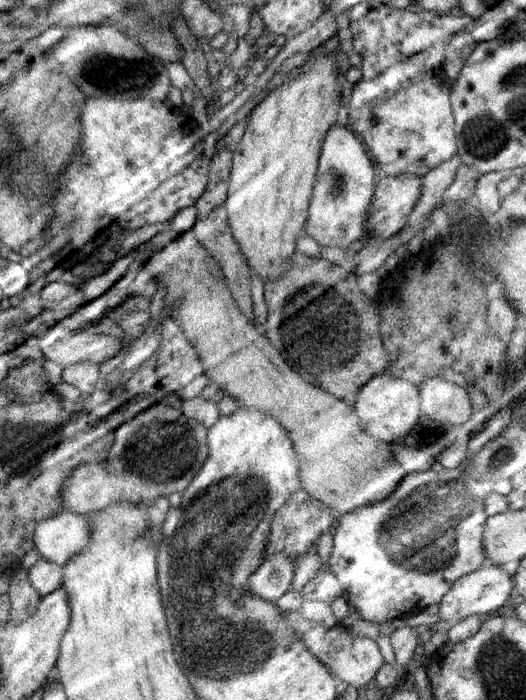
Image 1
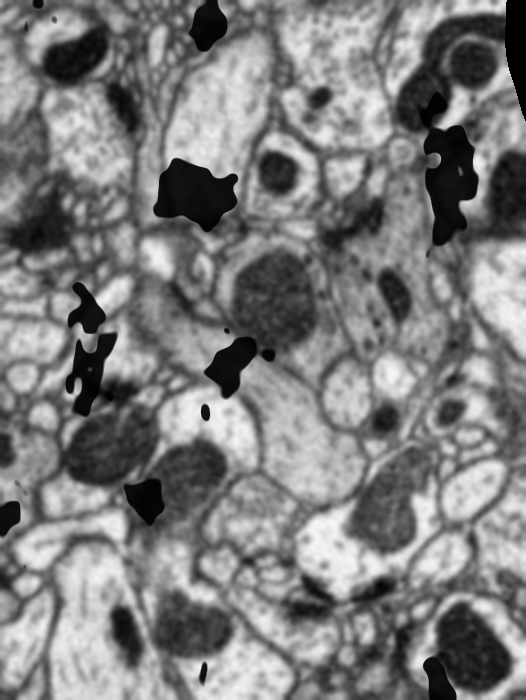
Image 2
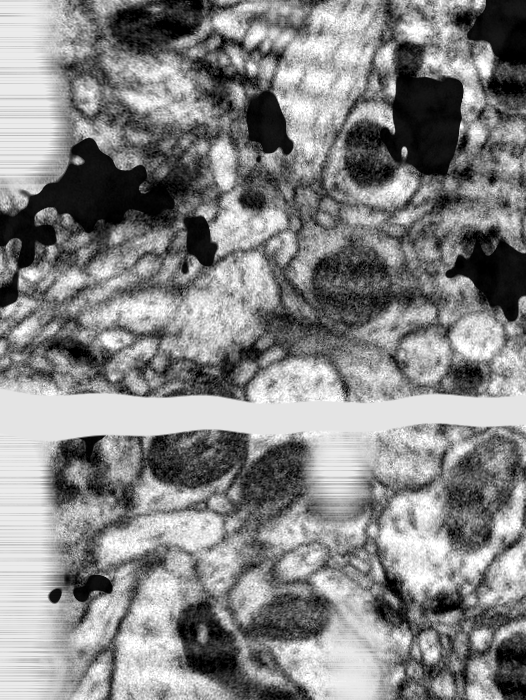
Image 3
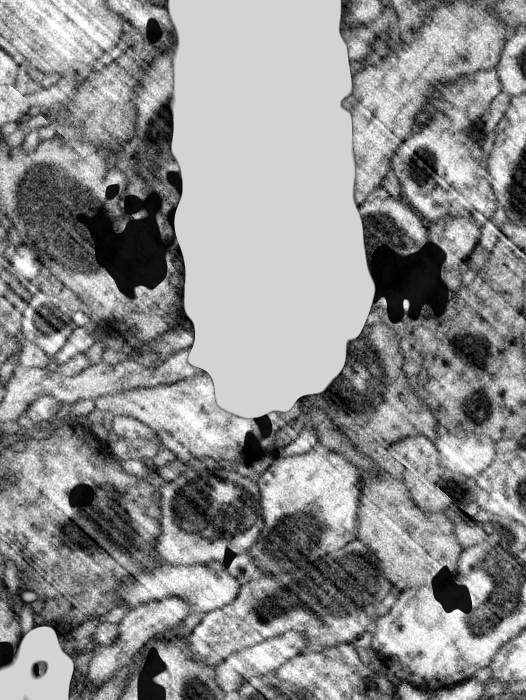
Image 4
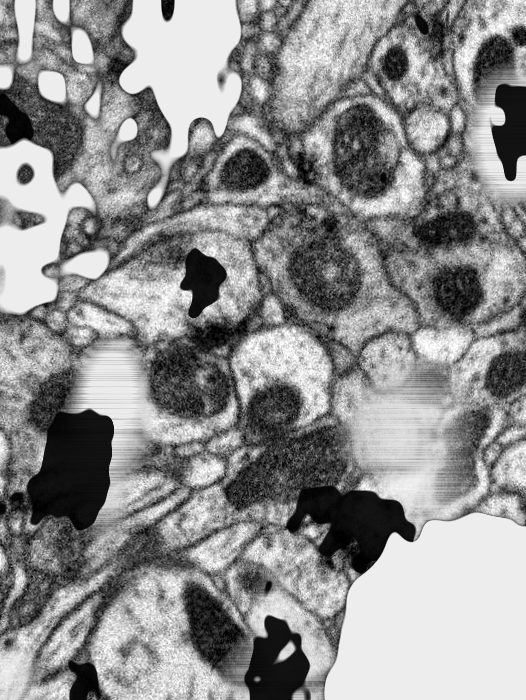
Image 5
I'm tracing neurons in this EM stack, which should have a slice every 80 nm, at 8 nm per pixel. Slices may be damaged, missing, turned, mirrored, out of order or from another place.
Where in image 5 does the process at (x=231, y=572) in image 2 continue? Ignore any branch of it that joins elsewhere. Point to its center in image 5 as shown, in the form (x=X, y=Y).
(x=215, y=553)

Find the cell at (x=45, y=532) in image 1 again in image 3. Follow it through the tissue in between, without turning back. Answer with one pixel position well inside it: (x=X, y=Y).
(x=187, y=529)

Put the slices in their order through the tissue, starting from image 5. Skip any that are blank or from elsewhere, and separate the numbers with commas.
5, 4, 3, 2, 1

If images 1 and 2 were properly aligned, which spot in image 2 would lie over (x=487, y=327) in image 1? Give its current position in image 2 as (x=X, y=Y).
(x=425, y=305)

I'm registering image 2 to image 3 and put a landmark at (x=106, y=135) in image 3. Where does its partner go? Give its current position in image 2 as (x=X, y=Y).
(x=43, y=170)

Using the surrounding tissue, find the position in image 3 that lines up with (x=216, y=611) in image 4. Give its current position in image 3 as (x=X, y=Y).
(x=211, y=550)

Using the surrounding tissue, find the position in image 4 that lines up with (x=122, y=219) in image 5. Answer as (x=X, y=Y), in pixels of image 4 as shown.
(x=165, y=332)

